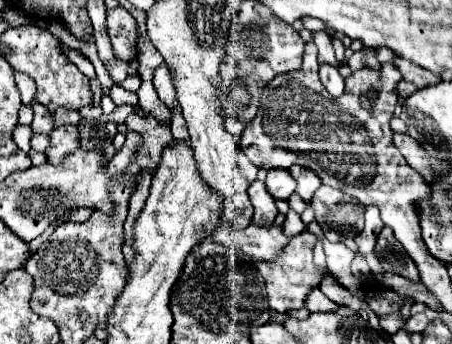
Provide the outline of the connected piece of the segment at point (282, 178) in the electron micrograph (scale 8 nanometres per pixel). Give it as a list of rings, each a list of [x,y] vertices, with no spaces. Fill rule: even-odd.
[[[270,169],[266,175],[266,189],[274,199],[286,201],[294,193],[296,181],[290,177],[288,169]]]

